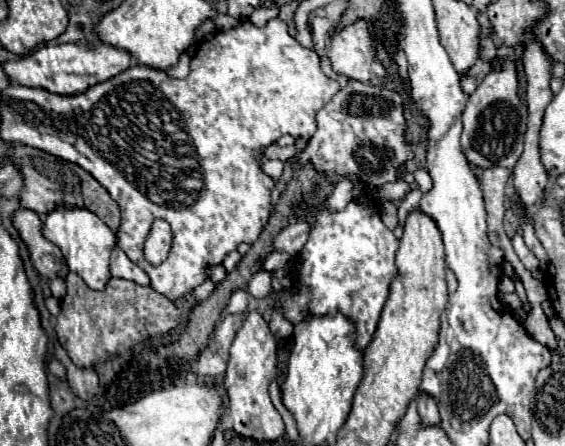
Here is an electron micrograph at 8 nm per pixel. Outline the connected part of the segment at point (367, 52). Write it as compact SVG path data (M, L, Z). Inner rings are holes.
M357 21L329 39L333 71L357 81L369 81L373 75L385 75L385 67L375 59L371 31L365 21Z

